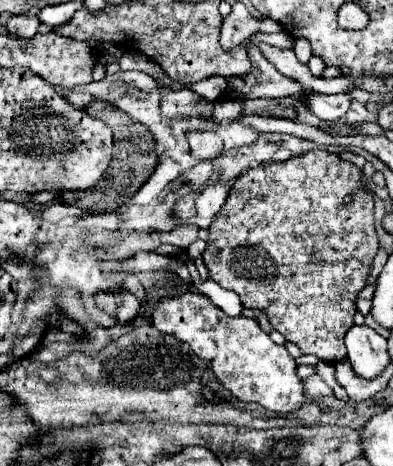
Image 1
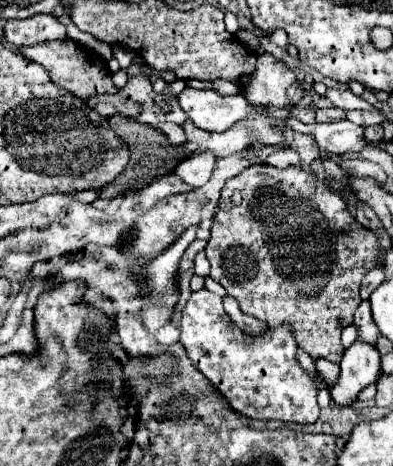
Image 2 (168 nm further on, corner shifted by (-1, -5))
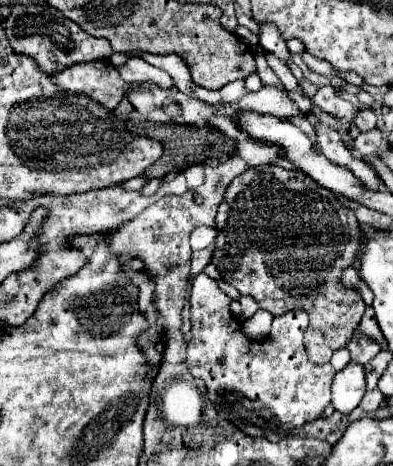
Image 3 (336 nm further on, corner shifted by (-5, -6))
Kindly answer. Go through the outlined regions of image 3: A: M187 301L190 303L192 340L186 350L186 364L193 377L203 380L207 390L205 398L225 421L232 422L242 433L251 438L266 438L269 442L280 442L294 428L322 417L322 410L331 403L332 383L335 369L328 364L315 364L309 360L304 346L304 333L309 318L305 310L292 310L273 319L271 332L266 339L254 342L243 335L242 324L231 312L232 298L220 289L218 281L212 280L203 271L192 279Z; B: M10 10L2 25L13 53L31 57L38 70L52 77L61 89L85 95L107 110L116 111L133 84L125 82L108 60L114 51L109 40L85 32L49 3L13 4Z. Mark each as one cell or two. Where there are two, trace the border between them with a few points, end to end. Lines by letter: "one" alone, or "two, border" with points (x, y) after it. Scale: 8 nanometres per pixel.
A: one
B: two, border (107, 60), (79, 62), (62, 69), (53, 77)

